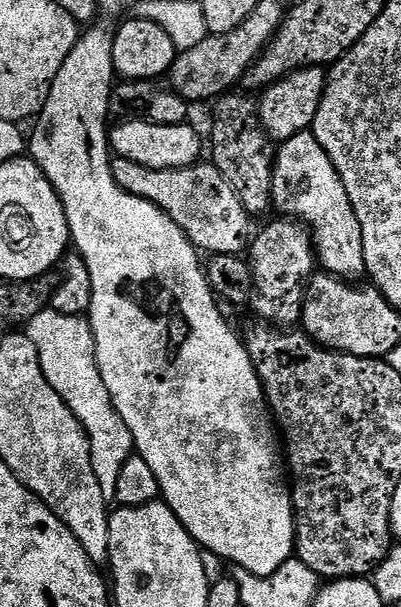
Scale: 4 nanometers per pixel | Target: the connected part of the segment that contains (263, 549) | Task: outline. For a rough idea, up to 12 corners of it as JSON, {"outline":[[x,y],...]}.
{"outline":[[113,34],[27,150],[103,384],[202,551],[295,554],[287,458],[202,255],[117,186]]}

